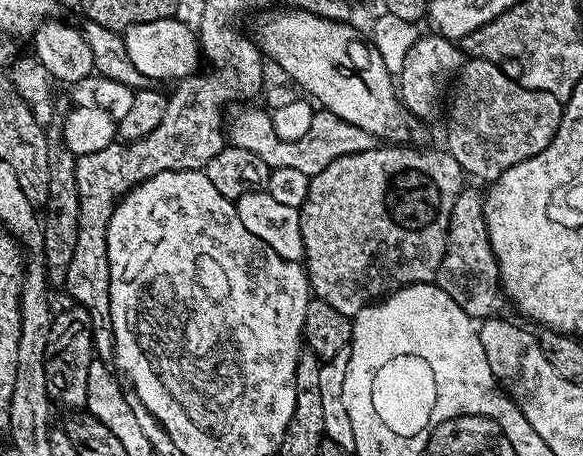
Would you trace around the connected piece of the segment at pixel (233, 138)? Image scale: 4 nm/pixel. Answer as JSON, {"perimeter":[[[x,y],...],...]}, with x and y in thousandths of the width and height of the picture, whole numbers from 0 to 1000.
{"perimeter":[[[403,235],[403,239],[386,265],[386,300],[391,311],[415,327],[434,331],[434,340],[448,340],[448,349],[455,349],[455,357],[467,371],[475,366],[503,366],[509,375],[523,375],[527,388],[537,390],[547,377],[564,366],[564,357],[571,357],[571,349],[585,349],[592,340],[612,340],[619,331],[633,331],[645,325],[647,305],[633,287],[623,287],[619,279],[605,279],[605,270],[592,270],[592,261],[585,261],[578,252],[559,243],[542,246],[537,270],[530,279],[530,287],[523,287],[523,296],[516,296],[516,305],[508,309],[491,309],[475,296],[475,287],[468,283],[465,268],[465,248],[451,239],[431,239],[437,235]]]}

